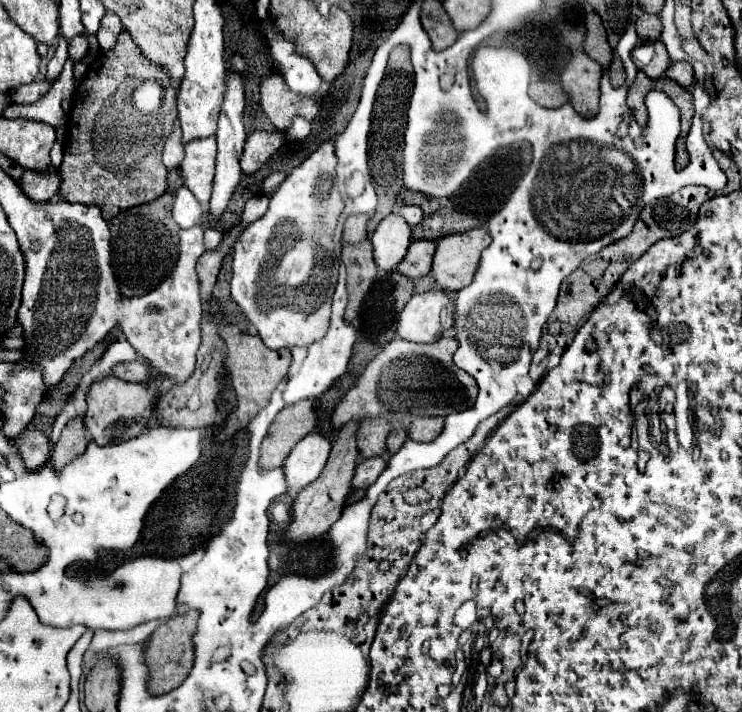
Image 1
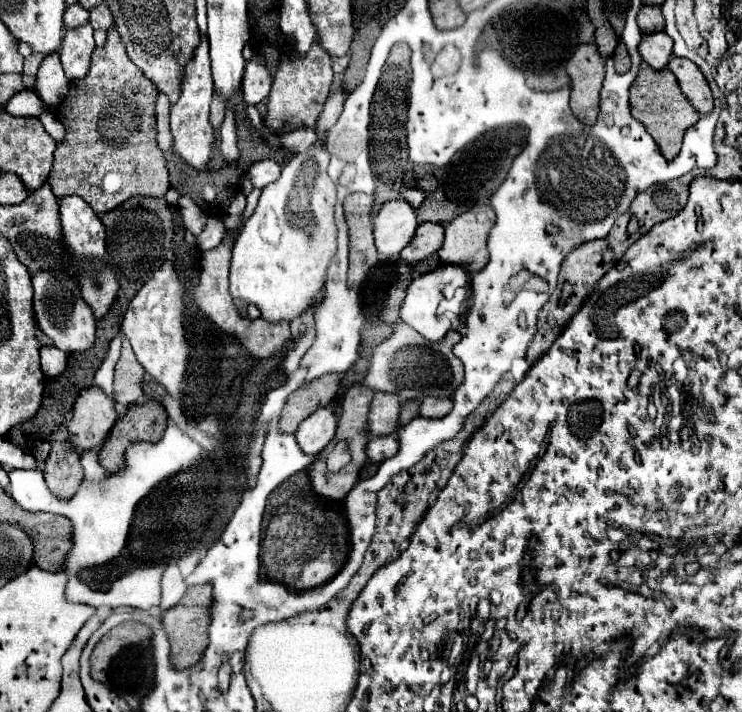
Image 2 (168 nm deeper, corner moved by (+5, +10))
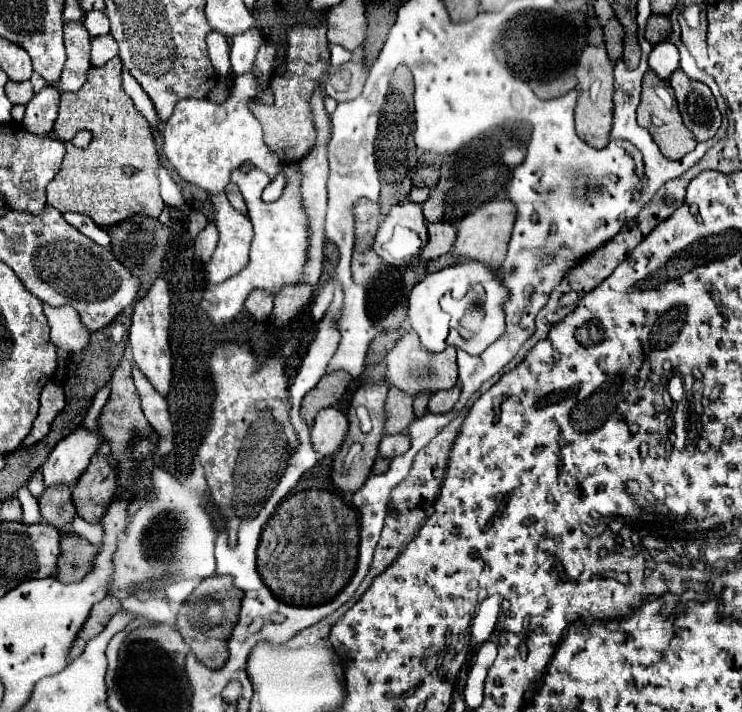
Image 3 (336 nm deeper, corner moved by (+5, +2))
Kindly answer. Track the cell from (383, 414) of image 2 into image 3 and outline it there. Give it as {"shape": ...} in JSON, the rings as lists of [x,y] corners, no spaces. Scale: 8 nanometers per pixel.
{"shape":[[[397,387],[389,389],[387,395],[387,423],[385,423],[385,433],[395,435],[395,433],[403,433],[411,421],[415,419],[413,413],[413,397],[399,391]]]}

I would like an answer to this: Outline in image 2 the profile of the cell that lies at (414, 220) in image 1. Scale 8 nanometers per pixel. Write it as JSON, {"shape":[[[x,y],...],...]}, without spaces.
{"shape":[[[405,189],[405,191],[403,191],[403,199],[405,199],[413,209],[417,209],[417,207],[423,203],[425,193],[419,191],[419,189]]]}

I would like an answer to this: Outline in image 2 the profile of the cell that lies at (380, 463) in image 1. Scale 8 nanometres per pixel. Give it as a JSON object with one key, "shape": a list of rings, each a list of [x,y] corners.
{"shape":[[[387,435],[387,437],[375,437],[375,439],[371,439],[367,443],[365,453],[367,453],[367,459],[371,463],[381,463],[381,461],[393,457],[397,453],[397,449],[399,449],[397,439],[391,437],[391,435]]]}

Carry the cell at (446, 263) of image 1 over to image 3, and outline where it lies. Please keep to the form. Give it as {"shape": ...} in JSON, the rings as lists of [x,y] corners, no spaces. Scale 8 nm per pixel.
{"shape":[[[495,199],[495,201],[479,207],[477,211],[469,213],[459,223],[459,227],[457,227],[459,233],[457,233],[457,241],[453,245],[453,253],[467,257],[467,259],[483,261],[485,265],[491,265],[493,269],[501,269],[501,263],[505,259],[505,253],[507,253],[509,237],[513,231],[515,217],[517,217],[517,209],[509,199]]]}

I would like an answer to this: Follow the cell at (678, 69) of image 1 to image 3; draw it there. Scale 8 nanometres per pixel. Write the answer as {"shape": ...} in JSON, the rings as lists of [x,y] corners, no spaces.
{"shape":[[[681,69],[671,75],[669,83],[675,91],[683,123],[693,133],[695,141],[711,139],[721,125],[721,113],[717,109],[711,89],[703,83],[689,79]]]}

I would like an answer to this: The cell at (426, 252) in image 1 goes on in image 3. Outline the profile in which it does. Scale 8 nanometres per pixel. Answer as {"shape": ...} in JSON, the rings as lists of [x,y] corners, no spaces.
{"shape":[[[429,223],[429,243],[423,247],[421,257],[425,261],[431,261],[435,257],[441,257],[451,251],[455,239],[457,239],[457,229],[451,223]]]}

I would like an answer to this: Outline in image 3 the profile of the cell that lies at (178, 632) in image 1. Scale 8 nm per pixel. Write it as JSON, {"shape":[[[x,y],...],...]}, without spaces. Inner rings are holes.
{"shape":[[[213,575],[199,583],[199,587],[189,595],[189,599],[183,605],[183,611],[177,617],[179,633],[183,633],[187,645],[191,645],[191,651],[209,669],[223,667],[229,657],[227,641],[231,637],[231,631],[233,631],[237,619],[239,619],[243,595],[245,593],[233,585],[231,575],[223,575],[223,577]],[[191,601],[193,601],[193,607],[191,607]]]}

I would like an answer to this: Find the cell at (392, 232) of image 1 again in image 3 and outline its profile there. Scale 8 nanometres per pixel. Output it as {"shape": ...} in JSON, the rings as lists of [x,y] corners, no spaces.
{"shape":[[[403,201],[401,205],[391,207],[387,217],[379,225],[373,249],[385,263],[403,267],[421,253],[421,247],[425,243],[427,227],[421,205]]]}

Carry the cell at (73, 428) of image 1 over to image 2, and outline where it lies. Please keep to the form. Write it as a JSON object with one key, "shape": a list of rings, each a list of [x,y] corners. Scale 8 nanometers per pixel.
{"shape":[[[69,439],[51,441],[51,453],[45,461],[45,481],[49,489],[59,497],[73,497],[75,489],[83,481],[83,467],[79,453]]]}

